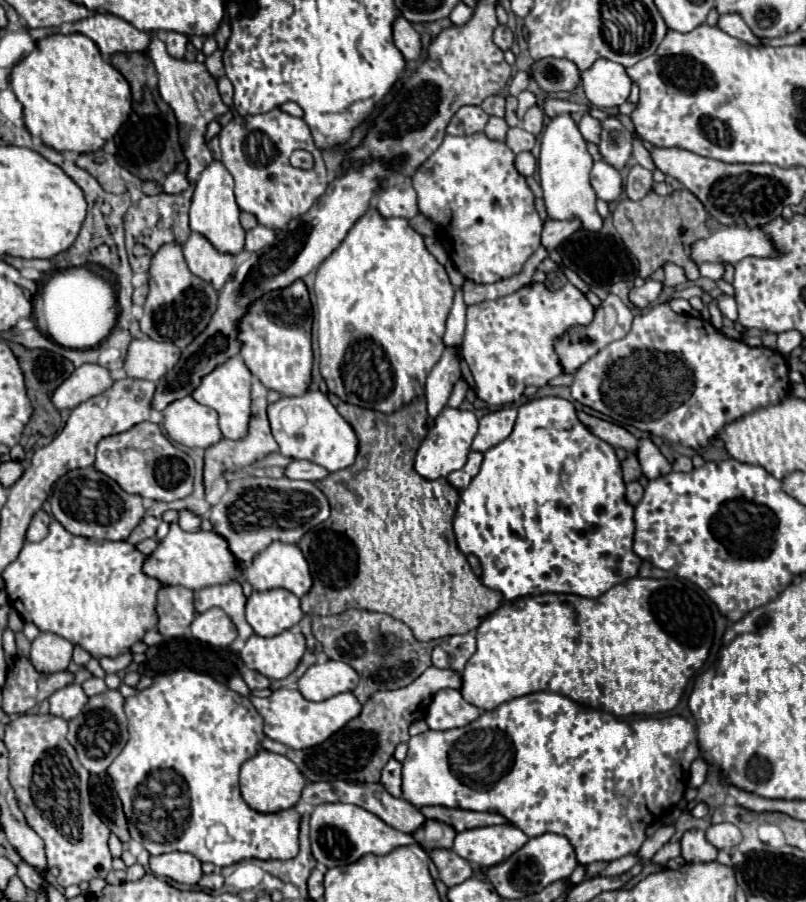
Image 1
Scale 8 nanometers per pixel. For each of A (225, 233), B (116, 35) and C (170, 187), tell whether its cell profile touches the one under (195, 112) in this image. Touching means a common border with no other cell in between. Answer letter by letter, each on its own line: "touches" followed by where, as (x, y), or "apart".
A: touches (203, 169)
B: touches (148, 42)
C: touches (188, 178)

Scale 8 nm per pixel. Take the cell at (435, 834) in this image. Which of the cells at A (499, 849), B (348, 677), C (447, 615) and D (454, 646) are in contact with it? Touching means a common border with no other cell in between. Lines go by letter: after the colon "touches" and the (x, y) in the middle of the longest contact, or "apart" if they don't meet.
A: touches (454, 840)
B: apart
C: apart
D: apart

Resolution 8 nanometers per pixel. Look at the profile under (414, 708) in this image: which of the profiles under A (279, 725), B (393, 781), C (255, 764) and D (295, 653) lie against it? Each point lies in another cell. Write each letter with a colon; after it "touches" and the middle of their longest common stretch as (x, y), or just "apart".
A: touches (330, 736)
B: touches (382, 768)
C: touches (296, 767)
D: apart

